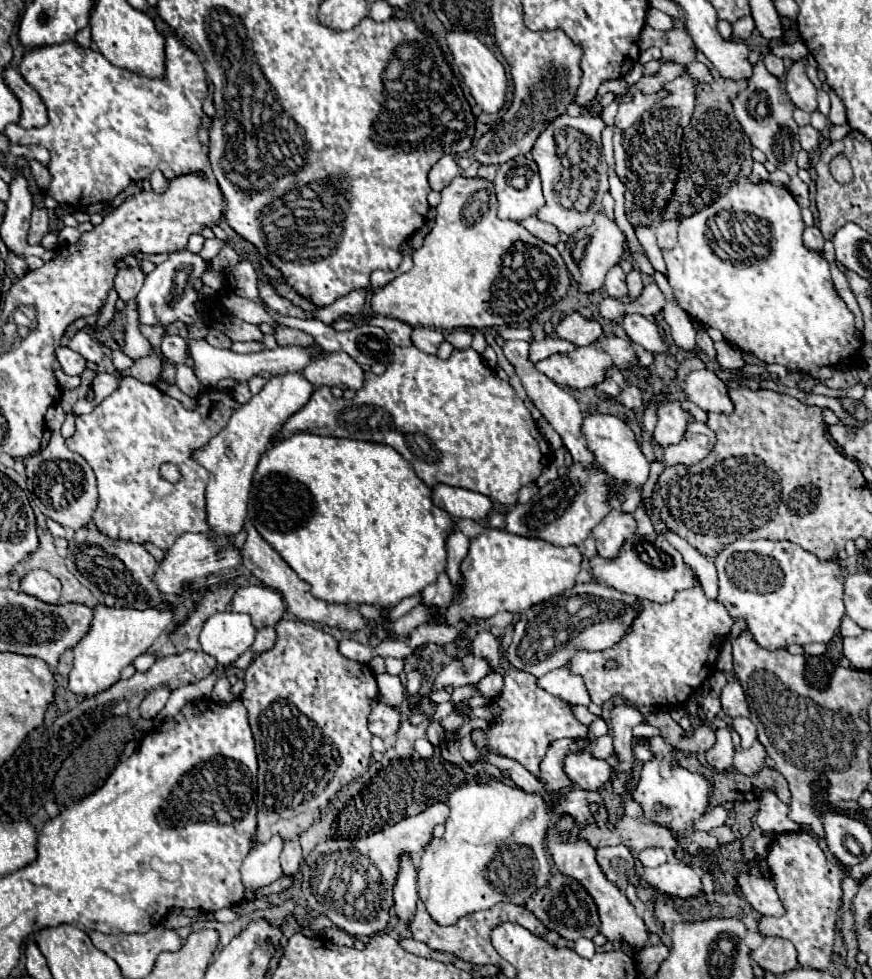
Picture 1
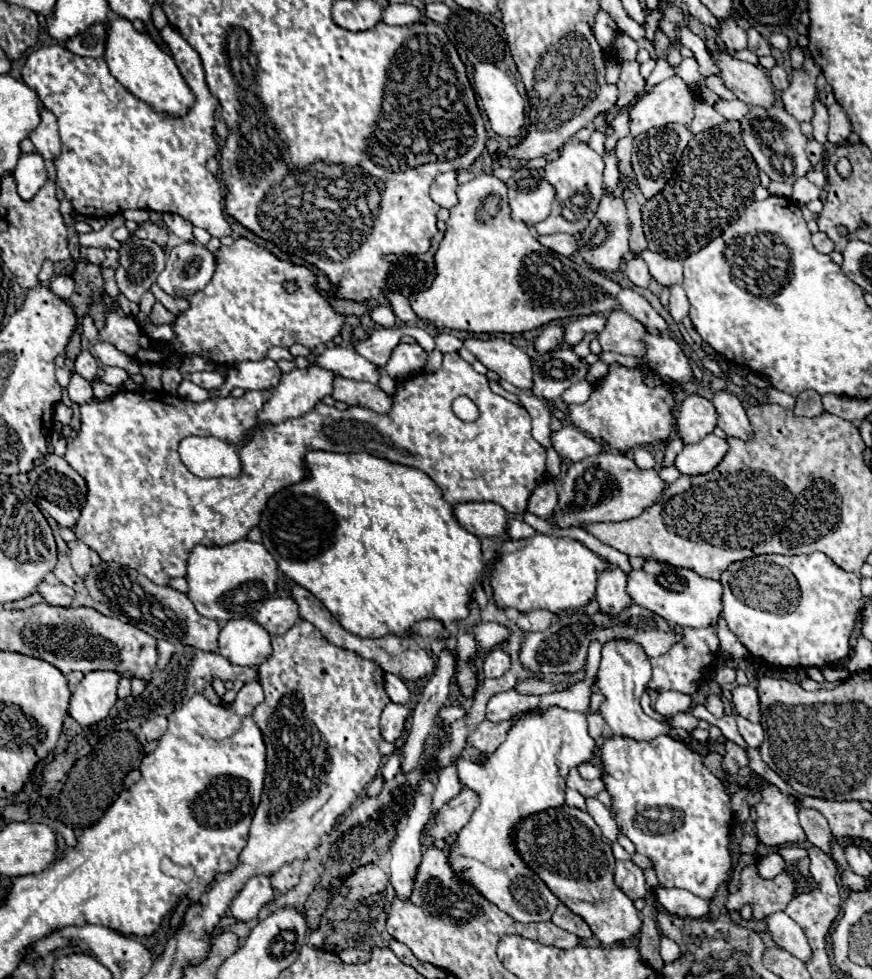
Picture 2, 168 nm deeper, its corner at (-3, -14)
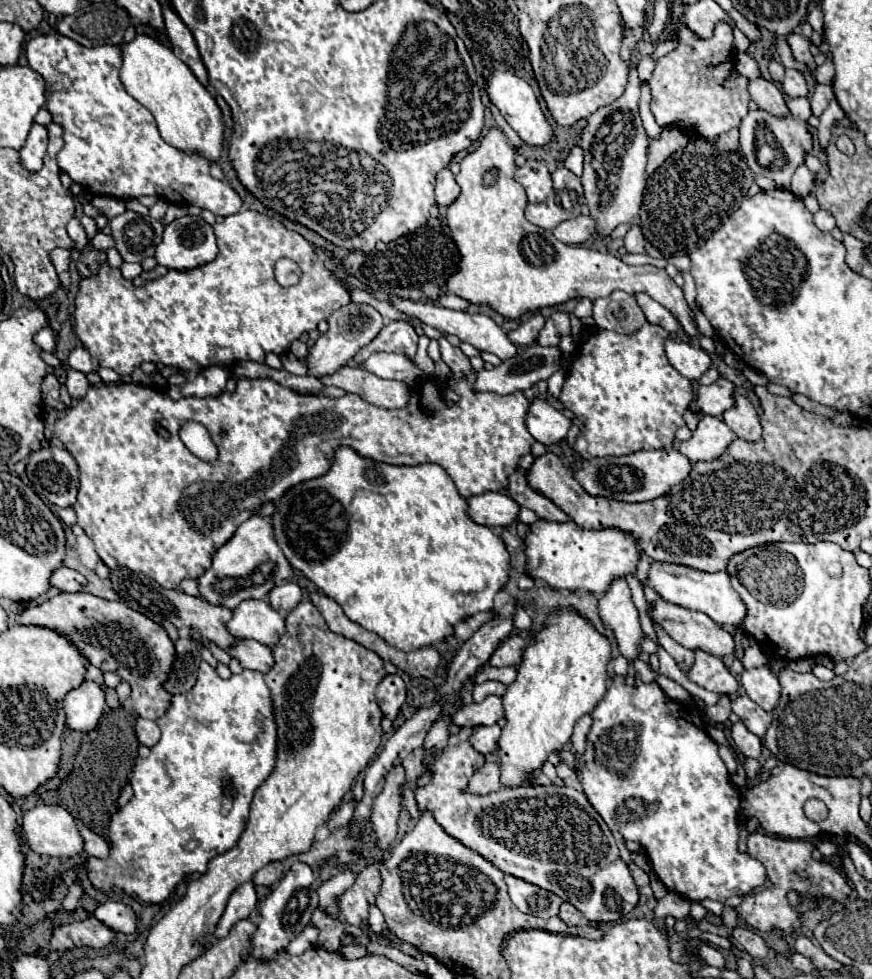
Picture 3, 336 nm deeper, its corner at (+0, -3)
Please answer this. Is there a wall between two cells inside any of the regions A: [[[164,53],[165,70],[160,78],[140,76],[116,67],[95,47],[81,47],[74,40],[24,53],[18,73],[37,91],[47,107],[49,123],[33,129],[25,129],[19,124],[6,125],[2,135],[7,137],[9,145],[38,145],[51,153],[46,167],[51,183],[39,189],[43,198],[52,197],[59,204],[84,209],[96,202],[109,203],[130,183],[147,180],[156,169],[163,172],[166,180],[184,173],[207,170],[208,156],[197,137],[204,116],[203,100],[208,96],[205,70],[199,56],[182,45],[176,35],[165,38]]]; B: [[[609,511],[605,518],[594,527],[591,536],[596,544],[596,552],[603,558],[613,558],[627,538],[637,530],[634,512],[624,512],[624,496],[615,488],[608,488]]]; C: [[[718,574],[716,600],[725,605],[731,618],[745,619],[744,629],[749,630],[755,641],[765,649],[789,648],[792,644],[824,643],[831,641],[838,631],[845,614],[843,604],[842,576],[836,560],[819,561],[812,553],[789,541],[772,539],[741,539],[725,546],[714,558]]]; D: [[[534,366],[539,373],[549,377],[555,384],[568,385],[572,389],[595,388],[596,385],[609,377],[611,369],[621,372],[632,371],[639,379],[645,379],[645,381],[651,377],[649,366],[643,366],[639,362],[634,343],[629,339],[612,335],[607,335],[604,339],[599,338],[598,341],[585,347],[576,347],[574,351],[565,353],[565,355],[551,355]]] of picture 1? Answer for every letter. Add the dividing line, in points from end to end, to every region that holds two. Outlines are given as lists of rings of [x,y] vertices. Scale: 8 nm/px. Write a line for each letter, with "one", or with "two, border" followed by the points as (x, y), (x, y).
A: one
B: one
C: one
D: one

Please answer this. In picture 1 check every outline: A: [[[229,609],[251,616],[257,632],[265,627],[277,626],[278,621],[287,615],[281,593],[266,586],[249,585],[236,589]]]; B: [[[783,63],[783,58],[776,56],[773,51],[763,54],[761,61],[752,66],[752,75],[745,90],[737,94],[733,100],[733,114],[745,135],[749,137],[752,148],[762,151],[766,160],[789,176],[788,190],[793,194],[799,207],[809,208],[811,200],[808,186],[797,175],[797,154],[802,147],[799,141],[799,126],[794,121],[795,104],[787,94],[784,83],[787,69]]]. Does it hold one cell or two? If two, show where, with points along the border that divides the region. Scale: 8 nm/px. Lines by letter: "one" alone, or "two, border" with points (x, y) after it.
A: one
B: two, border (761, 60), (773, 75), (783, 80)

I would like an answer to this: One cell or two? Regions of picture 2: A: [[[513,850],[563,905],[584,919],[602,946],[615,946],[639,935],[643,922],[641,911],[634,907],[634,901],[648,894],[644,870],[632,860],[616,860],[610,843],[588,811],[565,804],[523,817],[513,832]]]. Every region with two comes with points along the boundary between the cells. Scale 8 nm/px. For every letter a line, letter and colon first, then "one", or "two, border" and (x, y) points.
A: two, border (617, 861), (614, 865), (613, 873), (615, 884), (633, 902)

